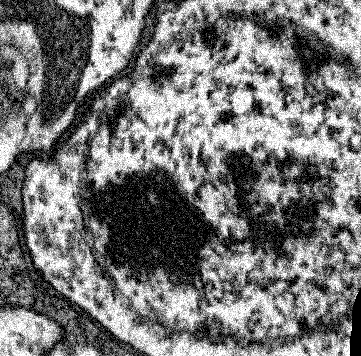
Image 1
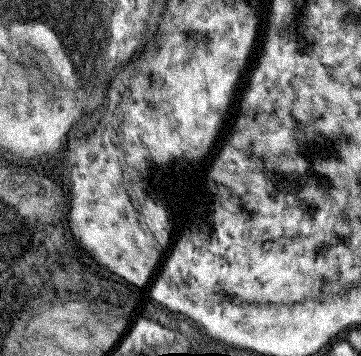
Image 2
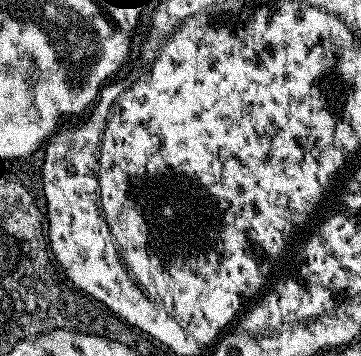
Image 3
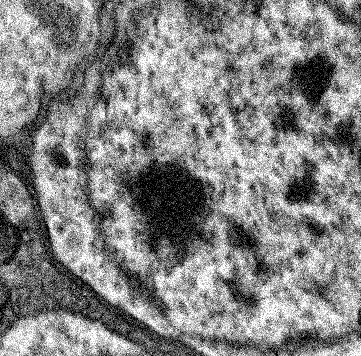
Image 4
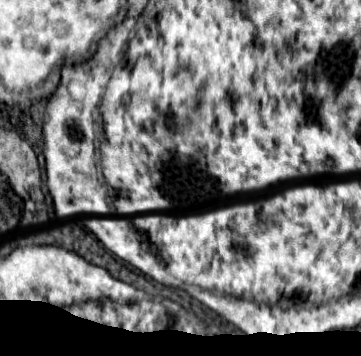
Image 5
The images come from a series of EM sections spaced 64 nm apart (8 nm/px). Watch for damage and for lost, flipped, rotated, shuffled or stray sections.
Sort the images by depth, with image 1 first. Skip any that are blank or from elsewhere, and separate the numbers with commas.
1, 2, 3, 4, 5

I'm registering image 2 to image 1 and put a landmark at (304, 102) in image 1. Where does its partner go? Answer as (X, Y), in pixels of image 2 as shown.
(297, 44)

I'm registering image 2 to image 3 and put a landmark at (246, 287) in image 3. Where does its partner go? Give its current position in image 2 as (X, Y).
(232, 250)

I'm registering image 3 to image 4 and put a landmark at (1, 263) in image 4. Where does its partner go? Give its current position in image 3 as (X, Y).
(4, 275)

